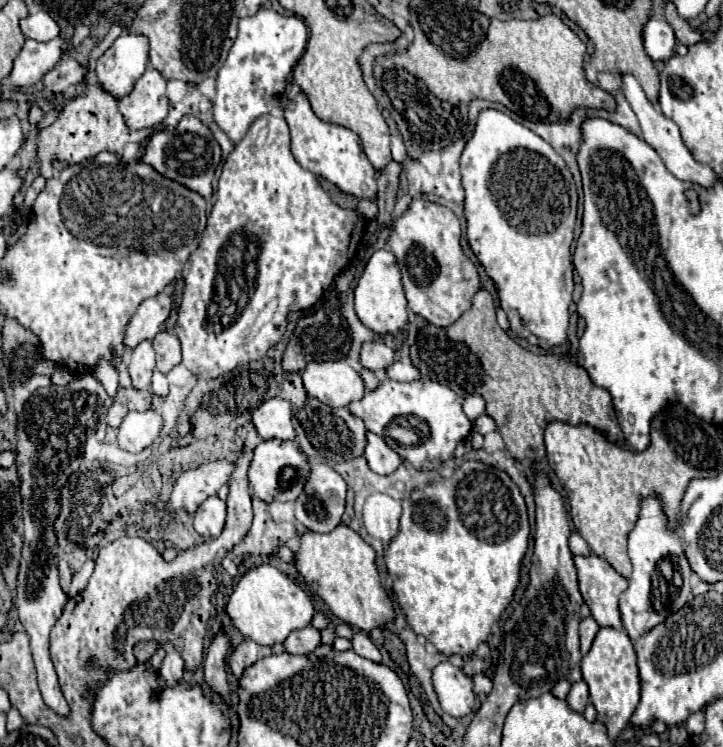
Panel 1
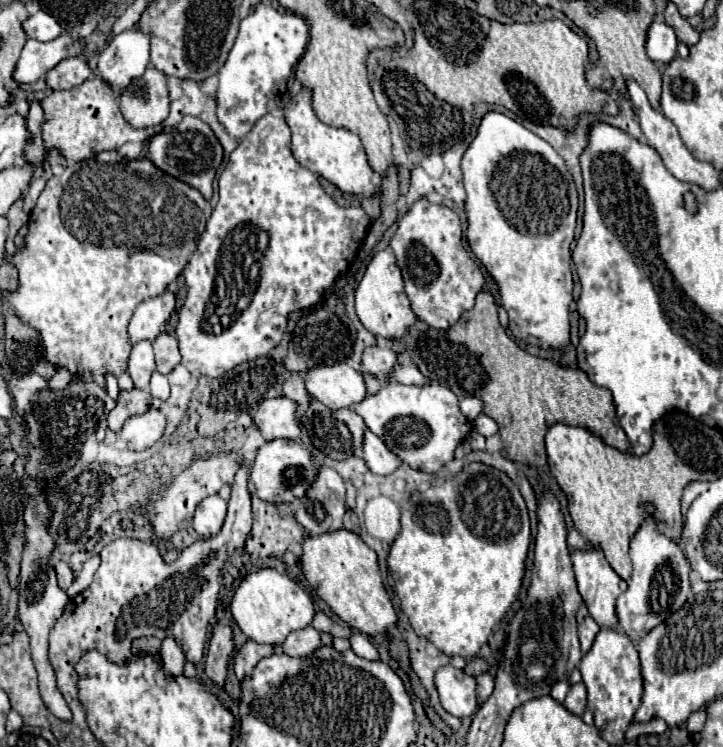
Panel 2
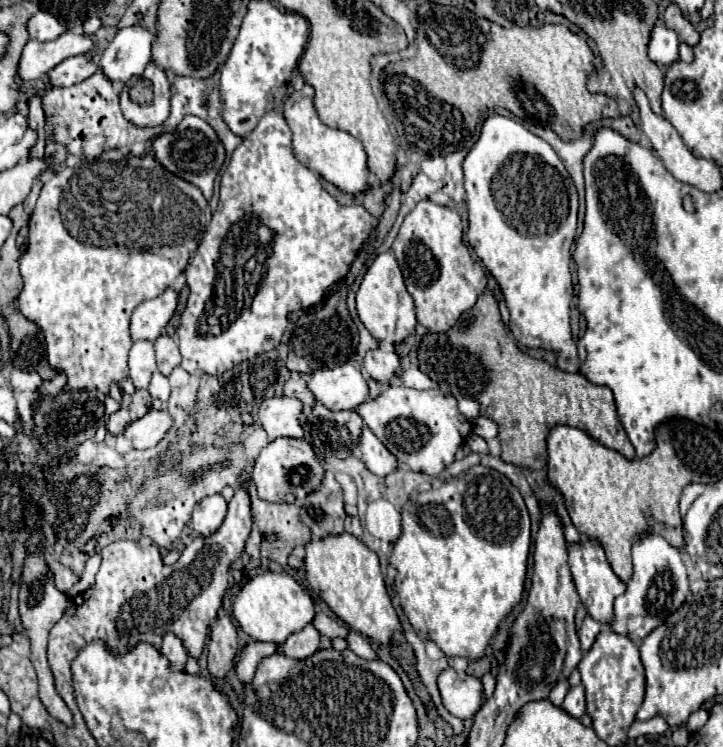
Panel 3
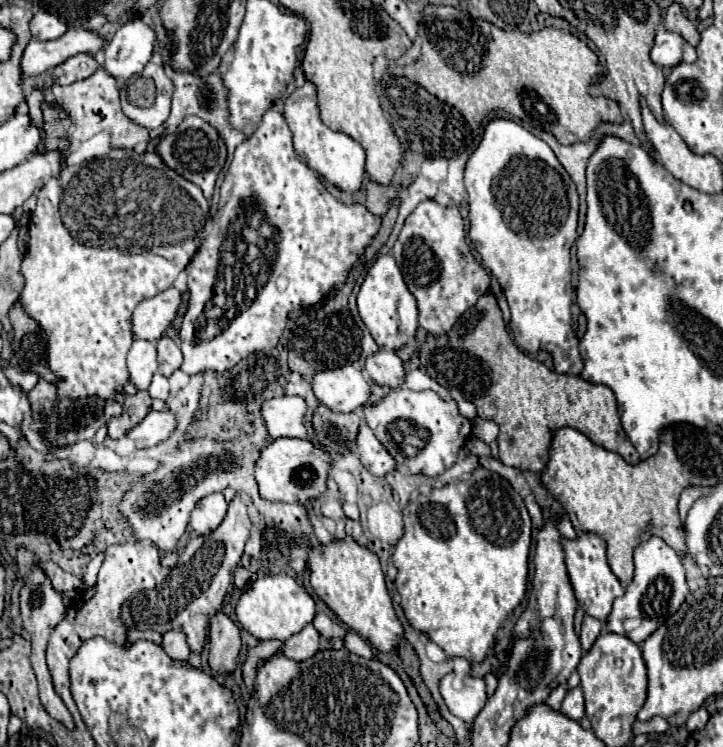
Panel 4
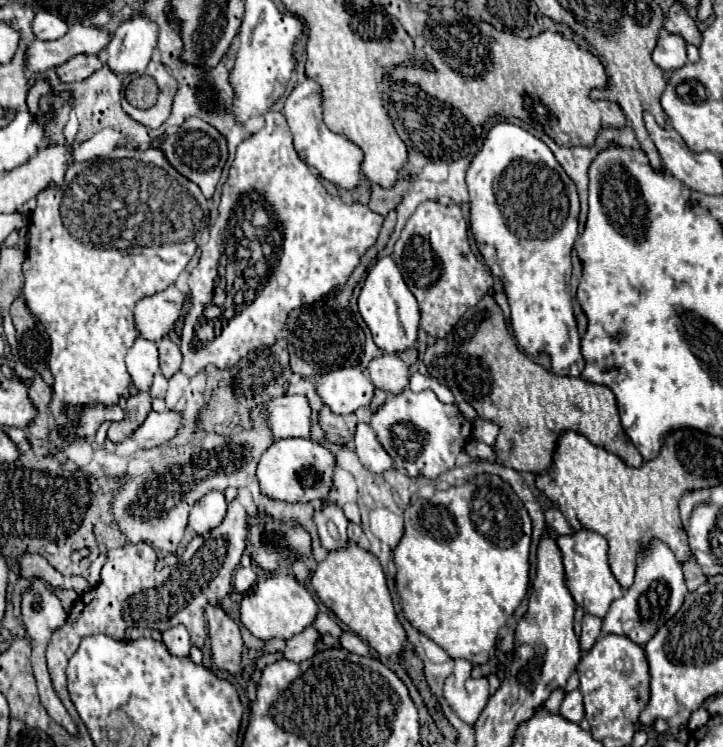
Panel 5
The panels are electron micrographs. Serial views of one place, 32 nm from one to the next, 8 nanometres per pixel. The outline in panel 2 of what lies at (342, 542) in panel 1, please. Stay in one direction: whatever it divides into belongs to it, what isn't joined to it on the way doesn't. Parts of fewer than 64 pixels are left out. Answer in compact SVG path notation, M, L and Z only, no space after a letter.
M344 528L340 532L330 532L324 536L310 536L308 540L304 540L302 548L302 572L314 592L330 606L330 610L350 628L366 636L386 638L388 630L398 624L398 616L384 590L376 552L368 548L360 540L360 536Z

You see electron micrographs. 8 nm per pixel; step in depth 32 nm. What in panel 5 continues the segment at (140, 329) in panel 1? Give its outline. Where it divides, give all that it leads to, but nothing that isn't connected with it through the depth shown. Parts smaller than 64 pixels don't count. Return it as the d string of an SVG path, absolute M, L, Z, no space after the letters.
M170 284L162 292L142 298L134 310L140 336L160 342L170 330L174 330L182 314L182 306L184 306L184 292L180 292L174 284Z

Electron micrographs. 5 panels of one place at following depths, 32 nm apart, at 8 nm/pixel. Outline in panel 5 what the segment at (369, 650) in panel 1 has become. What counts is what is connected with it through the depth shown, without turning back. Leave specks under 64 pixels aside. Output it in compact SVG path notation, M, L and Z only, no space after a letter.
M342 632L340 636L338 636L338 644L342 646L342 648L346 648L348 652L354 652L354 654L360 654L360 656L368 656L370 654L370 648L366 646L366 642L364 640L360 640L356 634L352 634L352 632Z

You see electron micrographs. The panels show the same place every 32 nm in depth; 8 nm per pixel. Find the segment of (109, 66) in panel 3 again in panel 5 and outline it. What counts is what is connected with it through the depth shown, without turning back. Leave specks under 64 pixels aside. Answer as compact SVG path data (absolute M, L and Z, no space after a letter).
M142 12L132 14L128 20L124 20L110 44L108 50L108 66L120 74L128 76L132 72L142 72L158 44L158 26L152 18L148 18Z

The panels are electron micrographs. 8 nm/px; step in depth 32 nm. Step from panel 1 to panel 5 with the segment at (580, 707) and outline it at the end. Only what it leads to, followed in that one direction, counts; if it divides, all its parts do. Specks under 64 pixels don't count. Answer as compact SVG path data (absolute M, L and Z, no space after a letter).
M574 690L574 692L568 692L562 700L562 706L560 706L560 716L568 722L574 722L574 724L580 724L580 720L584 718L584 704L582 704L582 694L580 690Z

